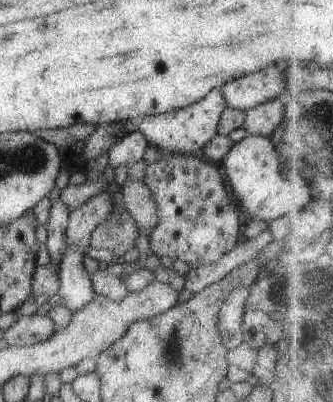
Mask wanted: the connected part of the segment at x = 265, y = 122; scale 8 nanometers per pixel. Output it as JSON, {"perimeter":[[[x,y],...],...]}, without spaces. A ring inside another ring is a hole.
{"perimeter":[[[276,98],[244,111],[248,135],[271,137],[285,116],[284,99]]]}

